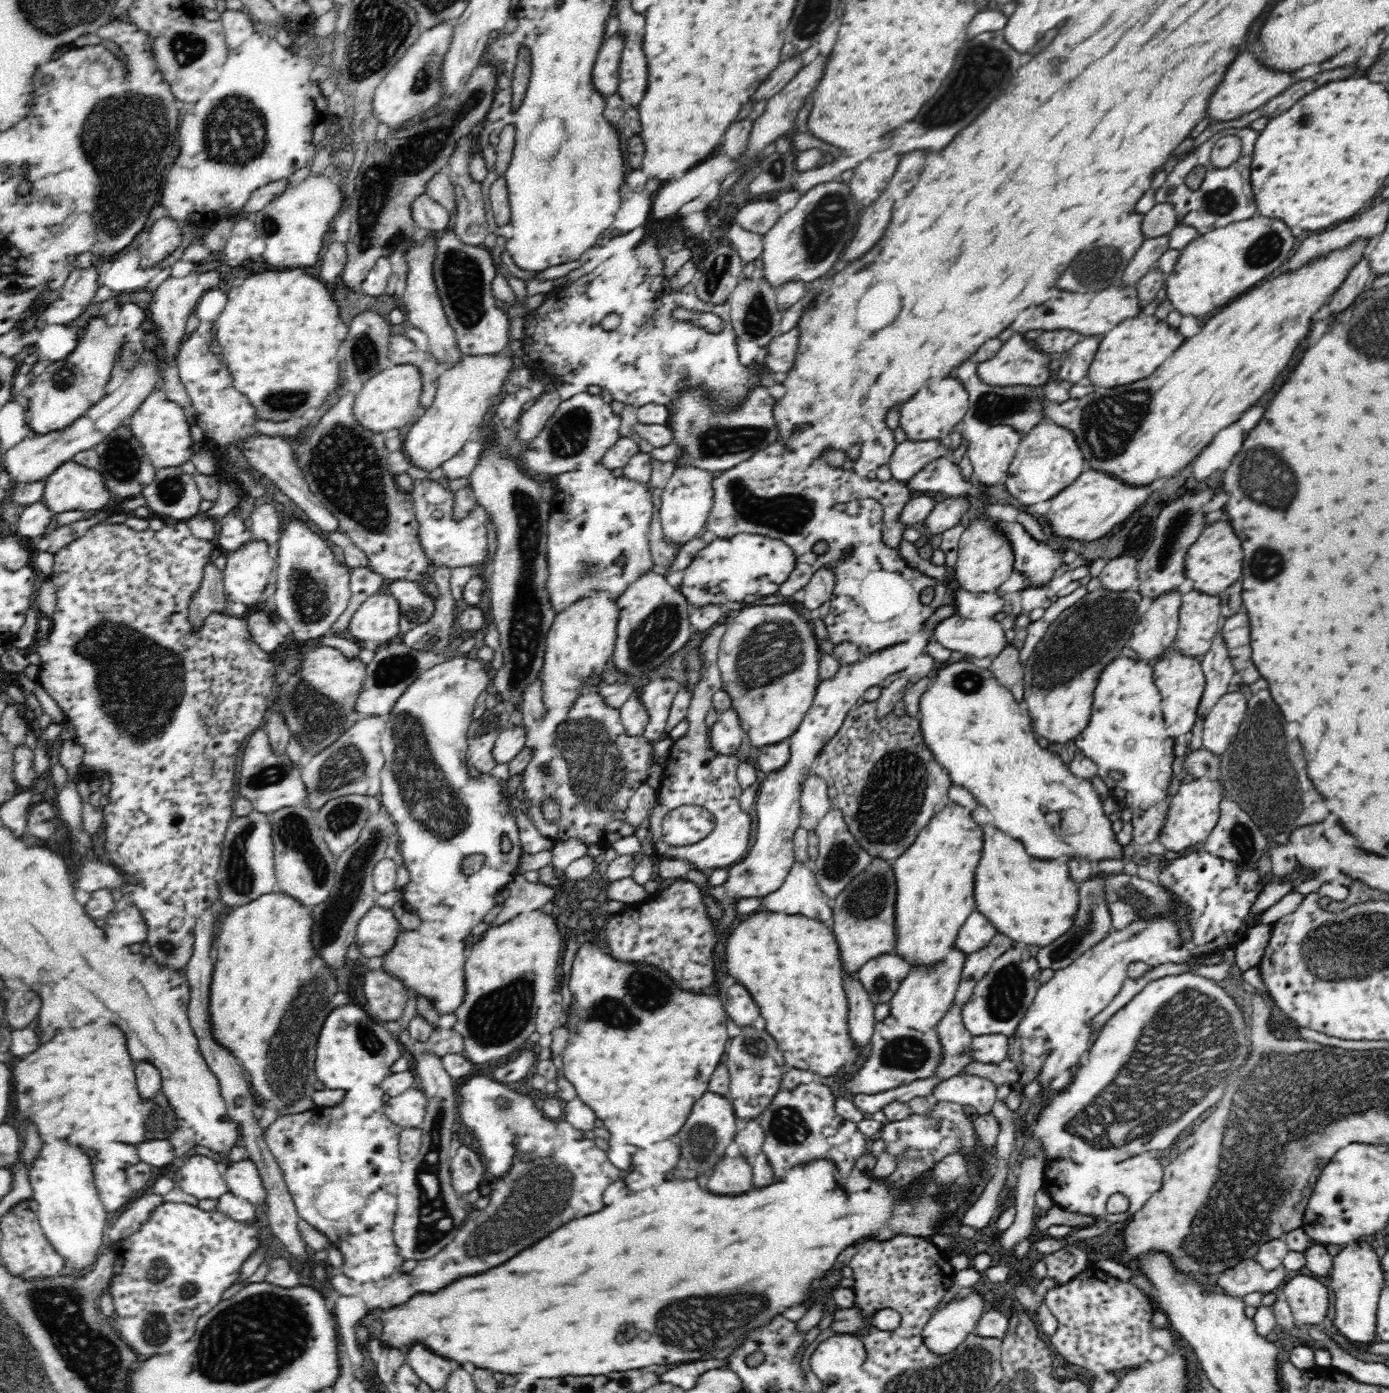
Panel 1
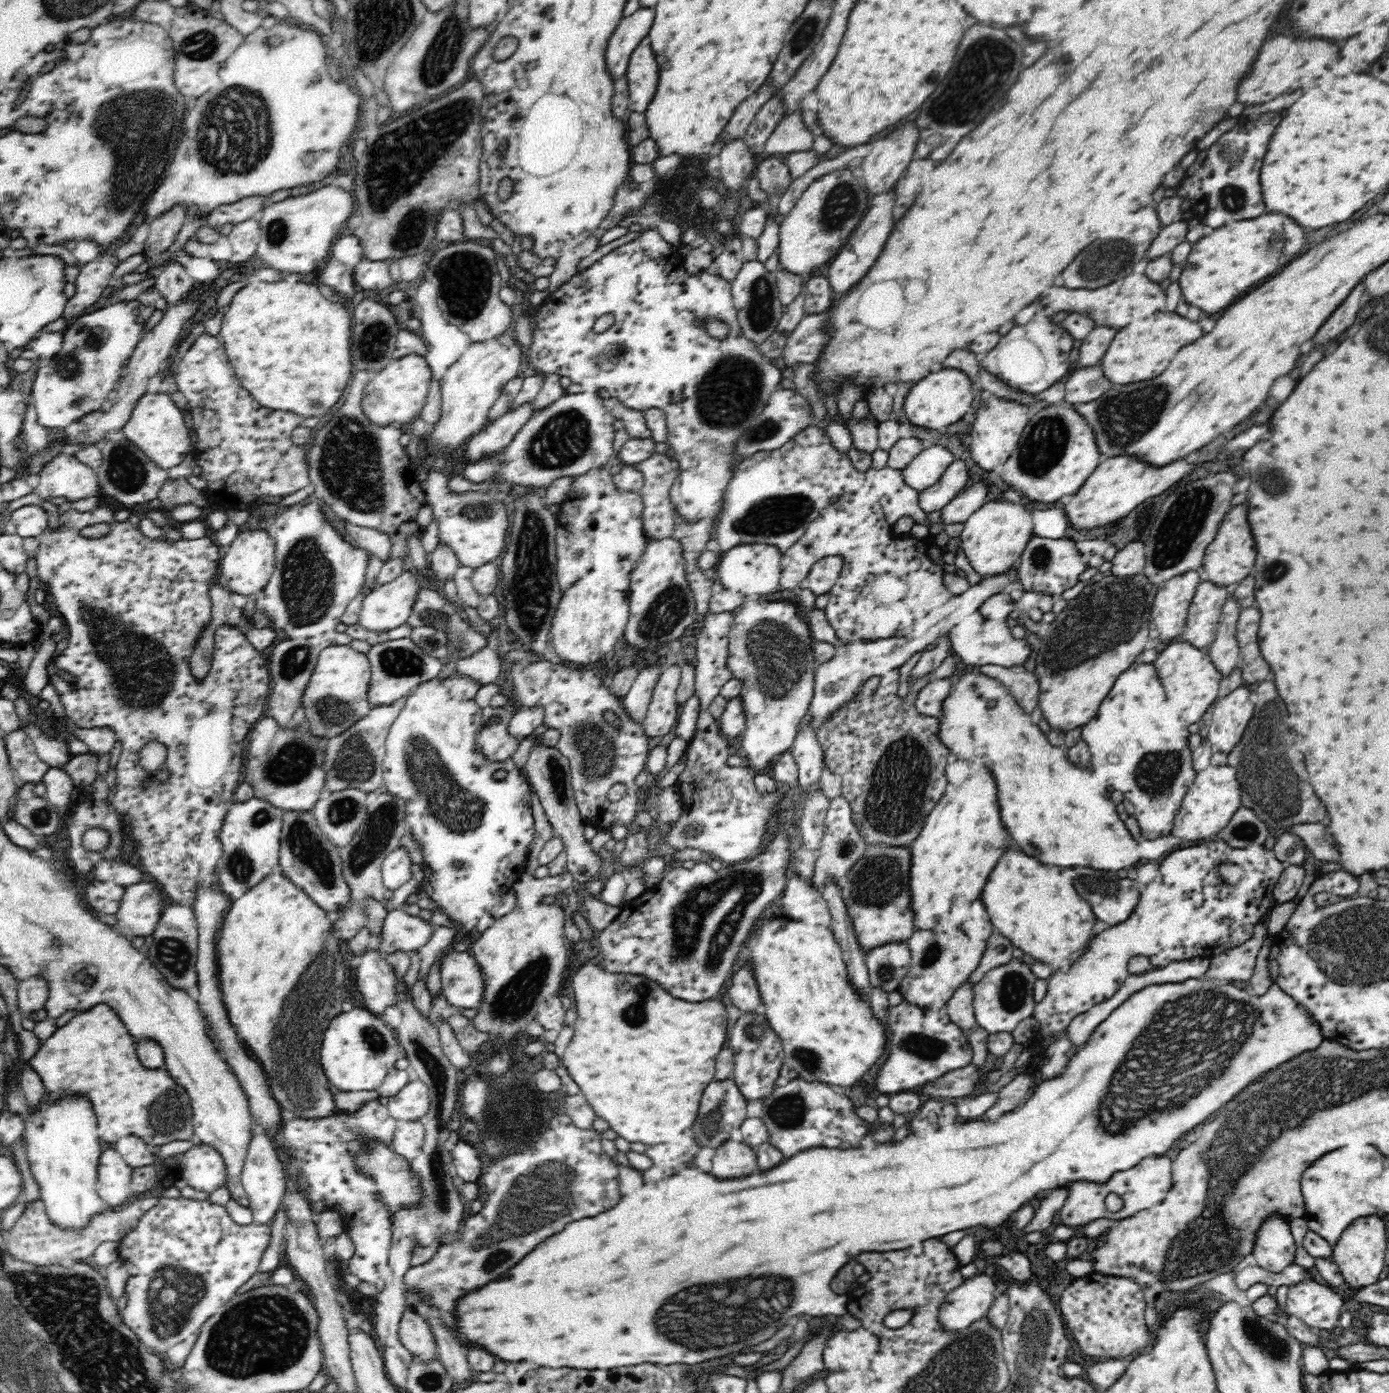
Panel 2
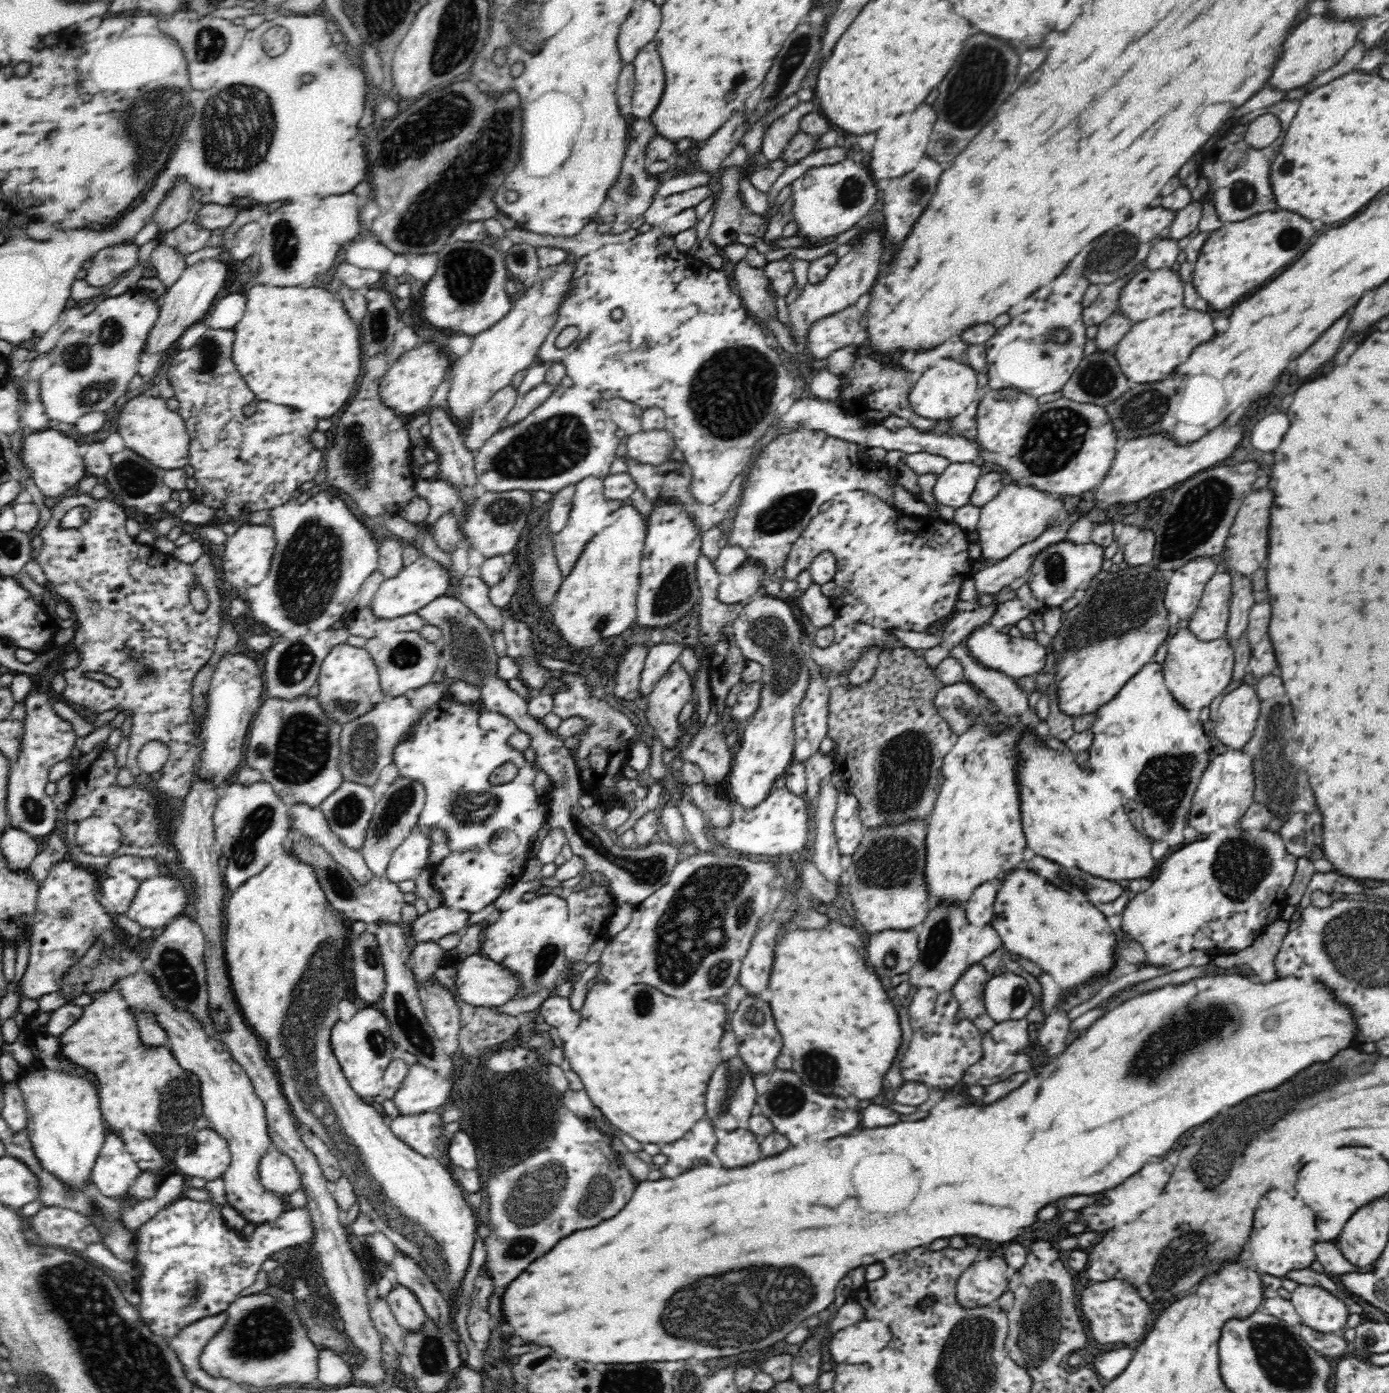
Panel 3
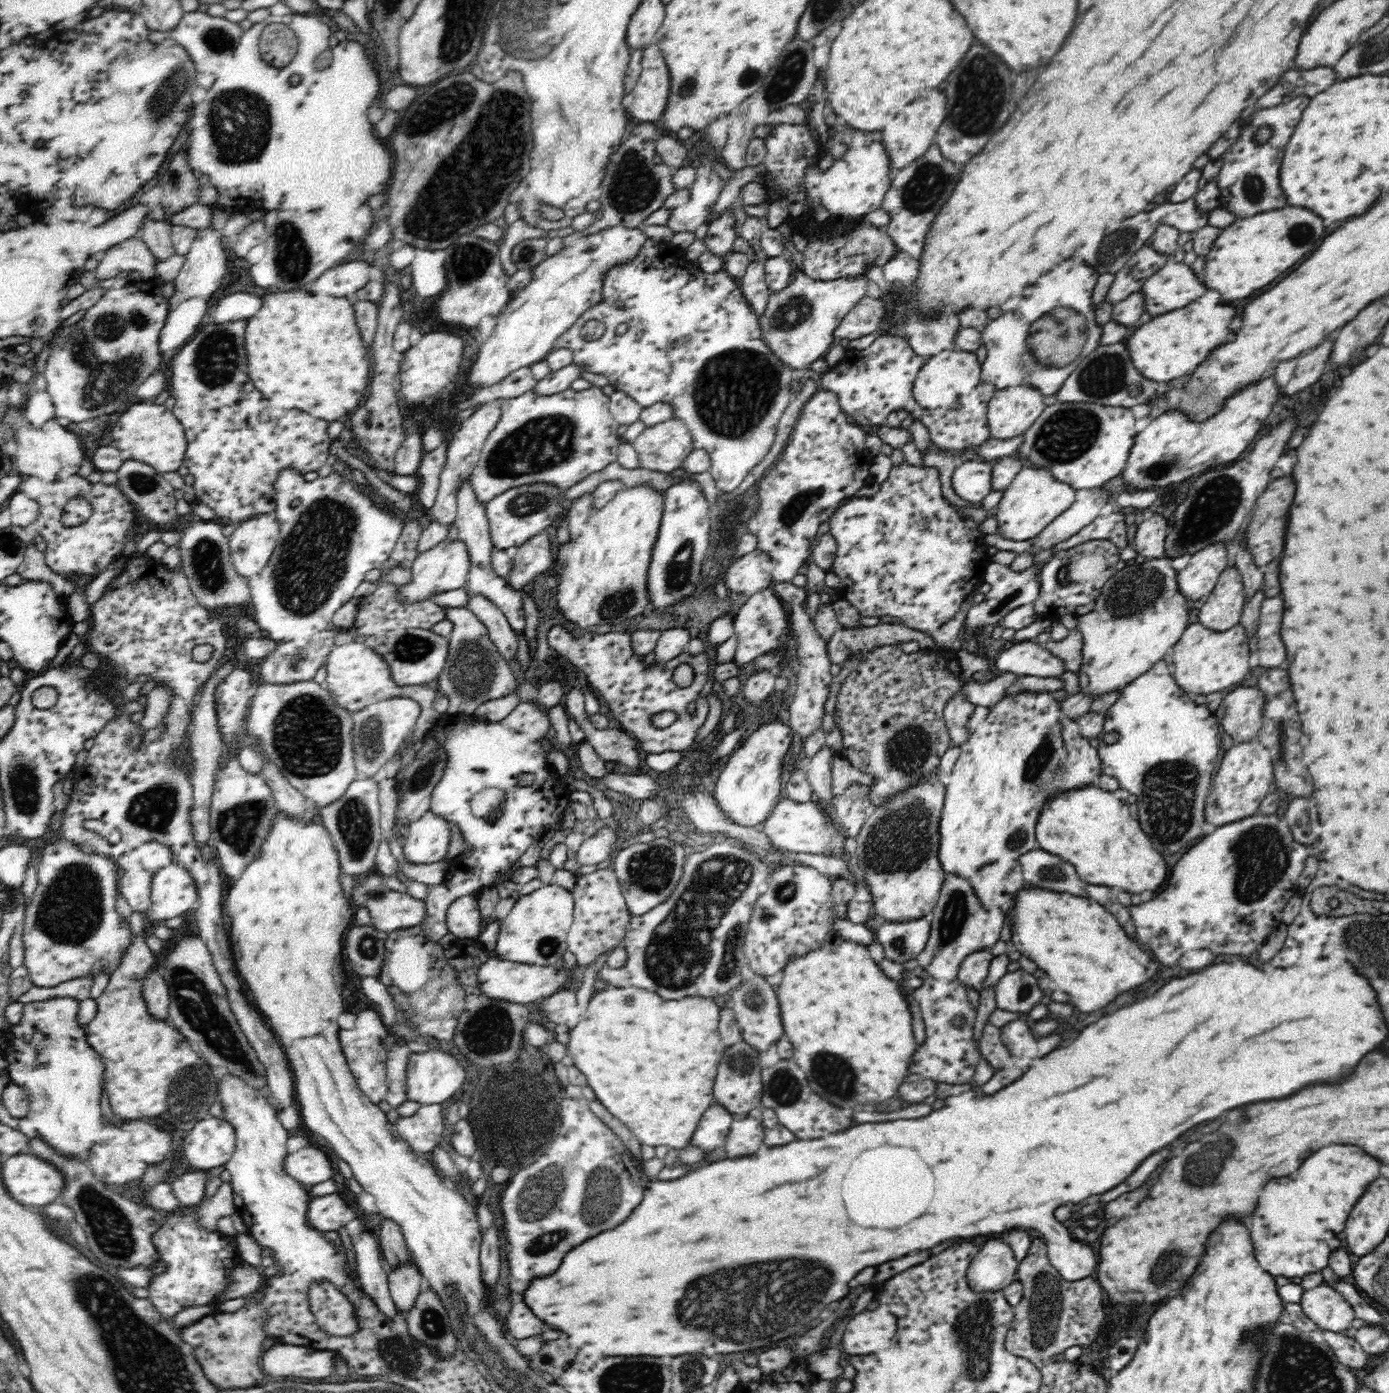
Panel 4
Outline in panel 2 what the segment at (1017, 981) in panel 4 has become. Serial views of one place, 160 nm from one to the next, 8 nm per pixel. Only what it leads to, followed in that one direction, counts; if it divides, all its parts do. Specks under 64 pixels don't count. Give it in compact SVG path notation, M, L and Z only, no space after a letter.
M1012 958L1010 962L992 968L973 986L974 1019L988 1034L1012 1032L1021 1020L1032 1017L1037 1003L1034 1001L1033 993L1037 977L1032 973L1031 967L1027 958Z

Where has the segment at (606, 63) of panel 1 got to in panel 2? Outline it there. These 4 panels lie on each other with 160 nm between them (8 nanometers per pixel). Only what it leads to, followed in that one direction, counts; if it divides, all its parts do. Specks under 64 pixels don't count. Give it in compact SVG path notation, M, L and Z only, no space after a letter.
M642 7L632 15L620 19L605 48L606 71L613 80L618 80L625 74L632 52L644 36L648 37L652 22L654 9Z

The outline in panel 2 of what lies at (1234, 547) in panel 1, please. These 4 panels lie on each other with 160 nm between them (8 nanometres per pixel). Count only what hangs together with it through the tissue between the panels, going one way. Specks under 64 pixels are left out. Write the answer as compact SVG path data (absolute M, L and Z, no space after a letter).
M1245 503L1232 507L1220 520L1216 536L1204 548L1203 563L1200 568L1202 580L1210 582L1214 586L1231 589L1240 583L1243 578L1251 575L1254 560L1256 560L1256 547L1246 520L1248 520L1248 513L1246 513Z

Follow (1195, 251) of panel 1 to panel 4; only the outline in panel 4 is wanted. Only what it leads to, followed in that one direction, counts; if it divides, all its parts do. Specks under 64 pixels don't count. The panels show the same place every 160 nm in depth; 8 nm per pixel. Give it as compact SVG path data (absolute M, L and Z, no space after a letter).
M1280 208L1235 220L1221 229L1212 248L1205 256L1202 283L1206 290L1217 290L1222 300L1248 298L1256 290L1272 284L1276 278L1294 268L1310 252L1314 252L1324 238L1322 220L1304 208Z

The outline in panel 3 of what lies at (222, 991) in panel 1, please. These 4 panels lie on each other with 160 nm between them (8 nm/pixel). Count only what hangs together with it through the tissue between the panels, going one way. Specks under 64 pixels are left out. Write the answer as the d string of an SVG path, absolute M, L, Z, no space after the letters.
M288 847L276 854L260 874L232 892L224 906L224 915L228 979L244 1021L258 1037L266 1059L276 1071L291 1113L329 1146L339 1160L344 1176L353 1185L358 1214L347 1234L361 1239L366 1234L383 1232L400 1253L414 1259L426 1271L445 1299L456 1307L454 1298L458 1296L470 1264L472 1247L478 1238L476 1218L470 1204L466 1204L466 1194L438 1159L428 1159L416 1153L390 1131L389 1123L381 1118L381 1114L348 1085L332 1053L330 1032L340 1019L338 1004L347 983L355 984L352 958L345 955L350 937L349 928L342 923L343 917L330 907L314 869L292 857Z

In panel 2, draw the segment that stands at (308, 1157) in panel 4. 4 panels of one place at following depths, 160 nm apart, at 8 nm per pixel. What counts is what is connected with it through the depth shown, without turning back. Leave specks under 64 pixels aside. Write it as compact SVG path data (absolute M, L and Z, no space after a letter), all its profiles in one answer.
M267 1132L258 1133L250 1141L247 1150L246 1160L242 1166L240 1183L248 1195L249 1207L253 1212L253 1219L256 1223L267 1224L273 1220L275 1214L281 1208L282 1196L284 1191L291 1188L287 1175L284 1173L284 1165L280 1161L278 1149Z

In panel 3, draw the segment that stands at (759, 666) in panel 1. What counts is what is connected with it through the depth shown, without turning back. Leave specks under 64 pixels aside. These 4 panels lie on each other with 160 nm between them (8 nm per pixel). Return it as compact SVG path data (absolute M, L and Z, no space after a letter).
M758 594L753 599L749 600L740 614L735 618L733 624L735 645L742 651L744 658L747 661L754 661L762 666L762 688L760 688L759 706L744 728L742 743L738 750L733 750L733 763L729 773L725 777L725 786L727 792L735 798L735 801L746 808L758 806L774 788L776 778L784 774L788 765L793 760L793 752L795 747L795 732L793 729L795 713L798 706L802 704L804 696L806 696L809 680L811 679L810 666L806 652L803 651L802 645L805 643L803 638L806 637L804 624L796 619L792 608L784 599Z

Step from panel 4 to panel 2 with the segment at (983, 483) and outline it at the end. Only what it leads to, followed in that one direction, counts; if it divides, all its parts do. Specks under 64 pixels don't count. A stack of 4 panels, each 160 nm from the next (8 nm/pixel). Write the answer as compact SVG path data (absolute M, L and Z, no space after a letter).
M956 458L936 484L919 492L920 509L926 514L938 513L954 496L964 490L968 480L970 476L966 463Z

